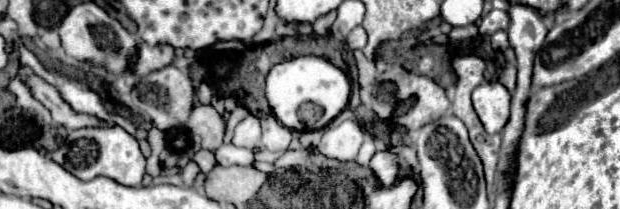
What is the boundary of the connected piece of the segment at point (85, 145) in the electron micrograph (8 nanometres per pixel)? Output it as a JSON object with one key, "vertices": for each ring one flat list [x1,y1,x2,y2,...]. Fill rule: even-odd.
{"vertices":[[111,124,109,128,81,128,69,132,65,144,51,152,51,158,81,180,107,176,123,186,141,186,145,176,145,156,141,154,137,140,117,124]]}

